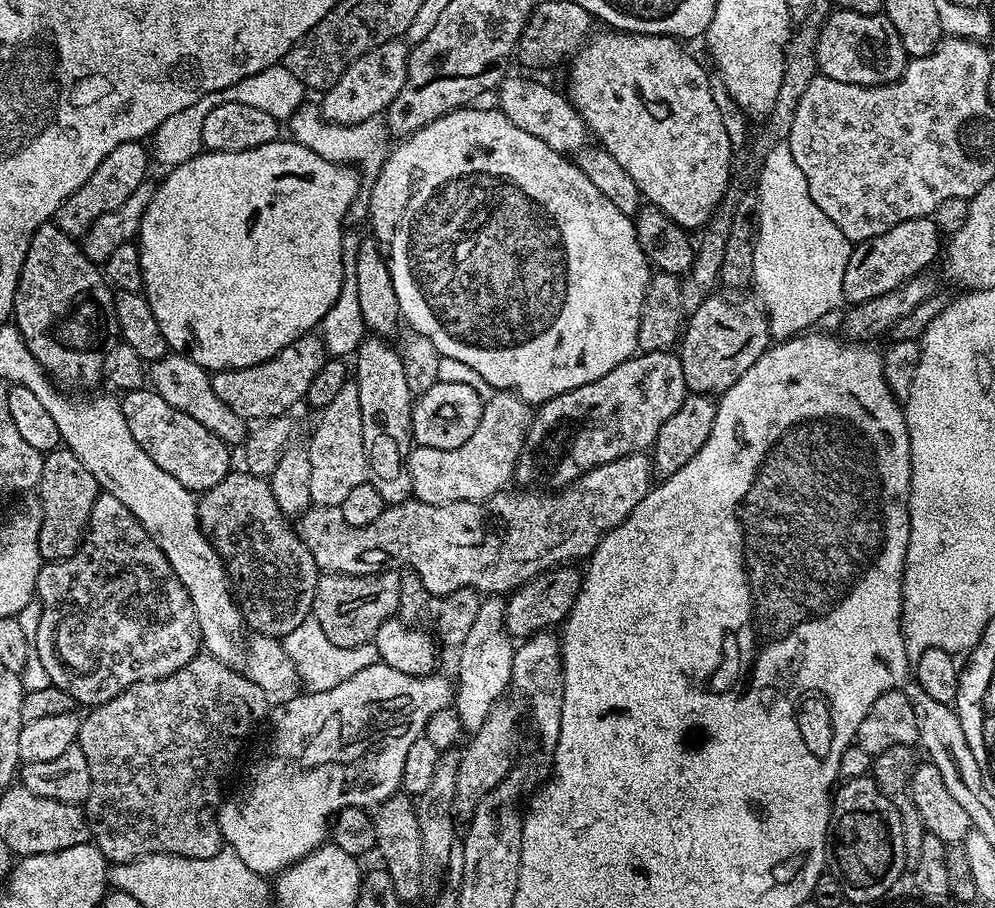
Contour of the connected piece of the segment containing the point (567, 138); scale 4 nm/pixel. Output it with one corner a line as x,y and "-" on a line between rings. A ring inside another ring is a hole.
511,76
499,85
498,107
506,114
506,118
510,118
510,122
514,122
514,126
518,126
518,130
526,130
526,134
534,134
534,138
542,138
542,142
546,142
546,146
556,152
575,154
585,147
587,140
584,139
589,139
590,136
588,127
563,91
555,92
554,89
547,88
536,80
527,80
524,76

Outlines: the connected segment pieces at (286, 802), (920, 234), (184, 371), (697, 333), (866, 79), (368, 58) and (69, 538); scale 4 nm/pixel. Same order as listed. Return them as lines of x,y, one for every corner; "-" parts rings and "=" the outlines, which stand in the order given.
377,663
366,666
365,669
358,671
353,677
342,682
341,685
334,686
333,689
322,690
321,692
305,691
304,696
296,696
292,694
287,697
285,704
275,705
274,711
271,713
272,720
272,745
268,748
268,757
257,766
252,772
252,777
244,784
241,792
236,792
232,797
225,799
221,803
218,819
220,821
220,832
224,835
225,845
231,851
238,854
238,858
242,858
242,862
246,862
246,866
250,866
250,870
258,876
265,878
271,877
273,874
279,874
291,864
297,864
303,856
308,856
315,848
319,848
325,843
326,837
330,832
330,821
337,812
343,808
366,808
371,809
377,804
383,804
389,797
399,793
404,783
404,763
406,762
406,750
410,750
410,746
419,736
423,736
424,727
430,718
430,714
434,714
437,710
449,707
454,700
454,684
451,679
448,680
439,674
431,674
427,676
411,676
399,670
391,669
384,663
=
923,216
898,222
890,230
869,240
861,240
853,247
850,262
846,262
846,274
842,274
843,299
853,305
866,302
870,298
878,298
878,294
890,294
890,290
921,275
927,269
924,267
935,256
937,259
941,252
942,233
937,230
931,218
=
169,354
155,361
150,368
150,387
161,396
170,406
179,412
185,412
190,418
202,422
206,430
210,430
218,438
222,438
229,446
243,445
246,439
246,422
212,389
212,378
207,368
198,366
189,356
=
713,294
687,317
678,341
678,355
689,393
722,394
770,347
768,317
759,303
749,300
723,300
=
829,12
816,39
816,66
826,78
873,88
894,82
904,73
910,57
904,52
894,26
884,14
864,16
860,12
=
403,39
382,42
366,54
362,54
340,75
338,82
323,93
319,101
320,113
332,124
361,123
364,119
379,117
398,98
398,90
406,82
409,45
=
61,446
44,456
42,478
38,485
41,561
64,560
78,551
88,527
90,510
94,510
94,502
101,491
94,474
90,474
90,470
86,470
86,466
78,462
78,458
69,448

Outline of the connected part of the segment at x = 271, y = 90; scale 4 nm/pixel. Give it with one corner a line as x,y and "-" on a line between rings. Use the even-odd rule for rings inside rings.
279,63
266,70
258,70
258,74
250,74
242,78
242,82
226,90
206,94
201,100
194,102
194,106
186,106
186,110
178,110
178,114
166,118
166,121
155,129
150,140
150,154
153,161
169,169
194,158
202,151
200,143
202,118
206,118
206,114
210,114
214,106
222,106
222,102
235,100
242,102
242,106
258,106
258,110
266,110
266,114
270,114
277,122
286,122
294,114
294,110
306,100
306,89
302,82
298,82
298,78
294,78
294,74
290,74
290,70
284,68
283,63

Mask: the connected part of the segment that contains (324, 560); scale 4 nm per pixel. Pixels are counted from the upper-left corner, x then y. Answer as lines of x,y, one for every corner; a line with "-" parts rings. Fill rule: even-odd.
632,452
628,456
614,458
614,462
606,462
605,464
599,464
596,468
588,469
568,487
559,490
516,490
520,492
501,490
488,503
467,500
466,502
450,502
449,504
427,504
421,500
409,498
403,500
401,504
387,505
384,512
378,514
378,518
374,518
374,522
370,522
370,526
350,526
350,522
346,522
346,518
342,518
342,510
339,507
313,503
309,506
310,508
301,514
298,531
301,542
306,546
306,550
310,550
310,554
314,554
314,562
320,567
321,573
324,574
341,572
347,576
369,576
375,572
405,568
419,575
422,586
426,588
430,595
435,597
448,596
451,592
458,591
460,588
472,588
480,594
508,594
522,587
530,578
542,574
547,568
564,566
569,562
580,562
576,560
582,559
581,561
583,561
585,558
591,557
593,550
600,545
602,538
608,531
617,528
634,510
634,506
638,506
638,502
642,502
642,498
653,487
654,479
652,480
652,476
654,477
654,469
651,459
644,452

